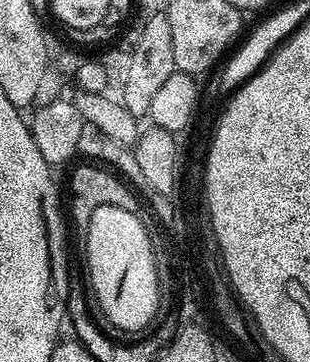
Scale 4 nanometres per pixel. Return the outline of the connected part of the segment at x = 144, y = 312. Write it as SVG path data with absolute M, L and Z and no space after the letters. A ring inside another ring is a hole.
M102 206L89 220L87 239L87 270L91 273L90 289L94 290L105 316L117 328L144 331L160 313L158 276L147 254L150 240L141 220L125 208Z

